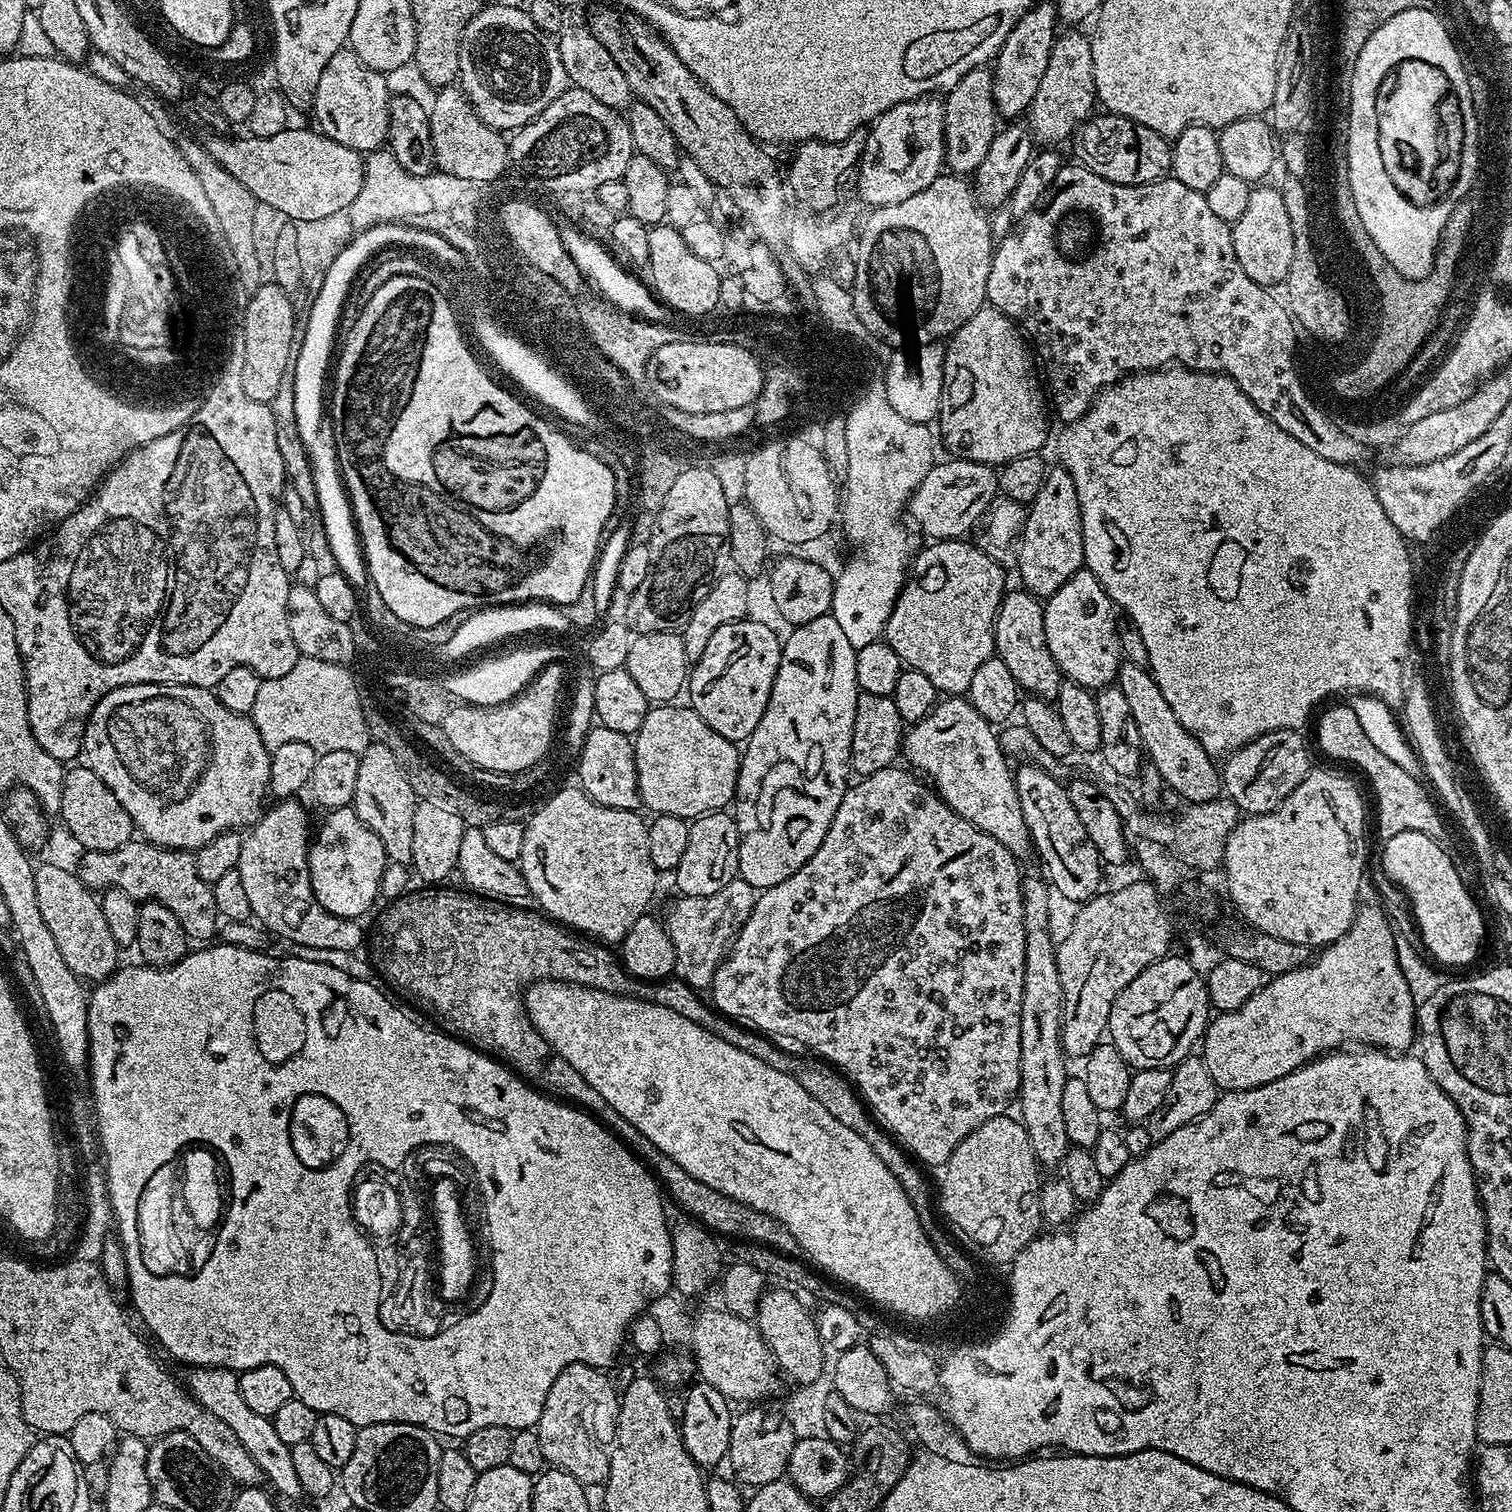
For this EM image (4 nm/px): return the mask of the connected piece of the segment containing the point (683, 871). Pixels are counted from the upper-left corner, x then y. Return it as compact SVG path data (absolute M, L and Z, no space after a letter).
M727 811L707 812L704 816L698 816L689 823L690 839L686 842L686 850L682 853L682 862L678 862L674 879L680 887L680 896L709 896L718 894L722 886L726 886L730 881L737 879L740 870L740 831L736 825L735 815Z

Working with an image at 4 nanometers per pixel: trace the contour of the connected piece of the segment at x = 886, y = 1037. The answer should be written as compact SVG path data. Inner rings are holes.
M900 767L883 768L878 770L878 774L870 774L857 779L855 783L848 787L842 802L838 806L838 810L834 814L834 822L830 822L830 830L826 830L826 838L822 838L822 846L818 846L818 850L814 850L811 858L797 872L790 874L790 878L786 878L786 882L778 882L778 886L770 886L757 895L756 905L750 914L750 918L744 923L739 934L736 935L736 941L733 942L728 955L725 956L724 963L716 969L710 989L710 1000L717 1012L721 1012L723 1016L727 1016L730 1020L735 1020L737 1024L751 1026L753 1029L759 1030L772 1038L785 1036L788 1040L797 1040L798 1043L805 1044L809 1048L805 1048L809 1053L823 1058L851 1081L865 1105L870 1109L876 1123L889 1136L899 1141L921 1165L937 1164L937 1166L943 1166L947 1164L950 1154L954 1154L954 1150L958 1146L958 1142L962 1142L962 1138L966 1138L975 1128L982 1126L982 1122L986 1122L995 1116L1005 1115L1009 1111L1008 1099L1011 1096L1013 1099L1020 1090L1019 1051L1021 1050L1021 1043L1019 1041L1019 1022L1022 1014L1023 968L1024 959L1026 958L1026 930L1023 929L1023 894L1021 892L1021 877L1016 876L1018 861L1012 852L1006 850L1006 846L1002 846L1002 842L990 838L985 832L980 832L966 818L954 814L954 810L950 810L946 806L946 802L940 799L919 775L913 774L907 767L904 767L905 769Z

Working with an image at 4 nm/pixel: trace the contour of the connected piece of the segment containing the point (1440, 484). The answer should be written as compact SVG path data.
M1447 456L1425 464L1398 462L1398 470L1381 466L1376 473L1371 473L1370 481L1378 502L1382 502L1382 510L1387 510L1392 520L1410 536L1424 537L1441 521L1455 517L1459 508L1477 495L1474 491L1477 484L1470 484L1474 480L1468 478L1468 466L1450 464Z

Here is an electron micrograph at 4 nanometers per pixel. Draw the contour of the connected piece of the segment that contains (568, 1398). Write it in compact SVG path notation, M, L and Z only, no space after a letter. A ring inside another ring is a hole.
M589 1364L566 1366L566 1370L554 1378L554 1386L550 1386L550 1394L546 1394L546 1406L542 1406L542 1418L534 1429L548 1464L566 1470L566 1474L574 1474L574 1478L585 1486L603 1485L608 1478L609 1453L600 1449L592 1433L592 1407L596 1404L596 1395L604 1388L600 1376L603 1376L601 1369Z

